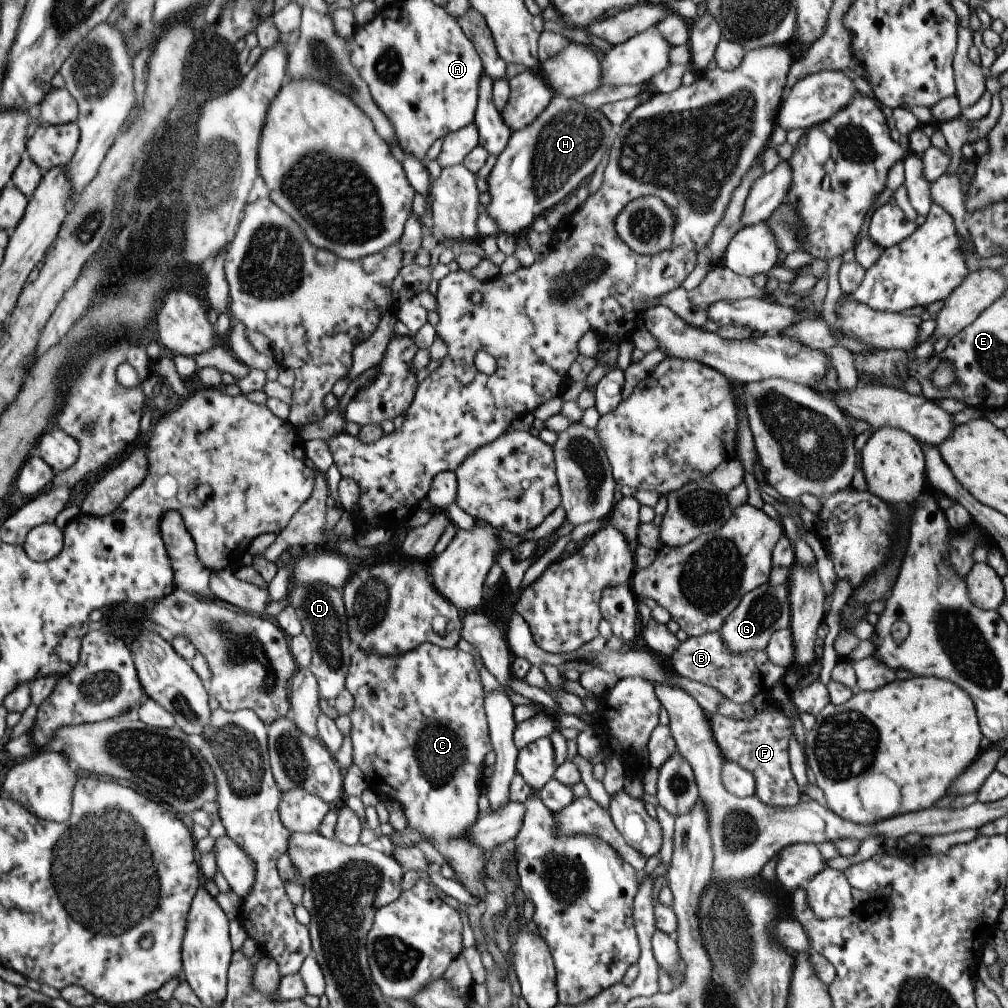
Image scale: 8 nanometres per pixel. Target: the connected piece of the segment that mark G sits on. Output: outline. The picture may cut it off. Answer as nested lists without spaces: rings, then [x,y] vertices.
[[[765,582],[741,598],[741,602],[725,618],[718,631],[723,638],[721,642],[727,646],[727,650],[735,654],[747,650],[764,650],[773,632],[789,627],[790,605],[787,585],[785,582],[779,586],[771,586],[769,582]]]

